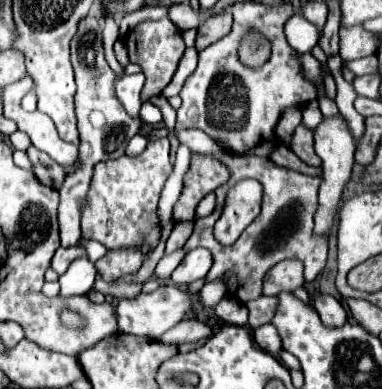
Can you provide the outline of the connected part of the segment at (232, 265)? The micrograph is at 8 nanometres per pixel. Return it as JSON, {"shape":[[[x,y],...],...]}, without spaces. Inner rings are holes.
{"shape":[[[189,129],[183,133],[177,133],[177,139],[189,147],[191,155],[213,157],[231,171],[229,181],[225,185],[219,185],[213,191],[217,195],[215,211],[207,217],[195,219],[195,231],[189,237],[189,241],[185,243],[187,251],[191,251],[195,247],[207,247],[213,253],[213,267],[206,276],[206,282],[217,281],[217,279],[223,281],[227,285],[227,293],[231,297],[239,299],[241,303],[247,303],[251,299],[261,297],[265,273],[283,259],[291,257],[291,259],[303,261],[307,281],[313,281],[323,271],[323,267],[327,263],[327,237],[313,233],[313,217],[319,209],[317,191],[323,181],[321,177],[309,177],[309,175],[279,167],[267,157],[235,157],[231,153],[225,153],[211,137],[207,137],[199,129]],[[243,177],[261,179],[261,185],[263,185],[261,213],[255,217],[255,221],[241,233],[241,237],[233,245],[223,247],[213,237],[213,225],[223,211],[223,201],[225,201],[227,189],[231,185],[235,185],[237,181],[241,181]]]}

